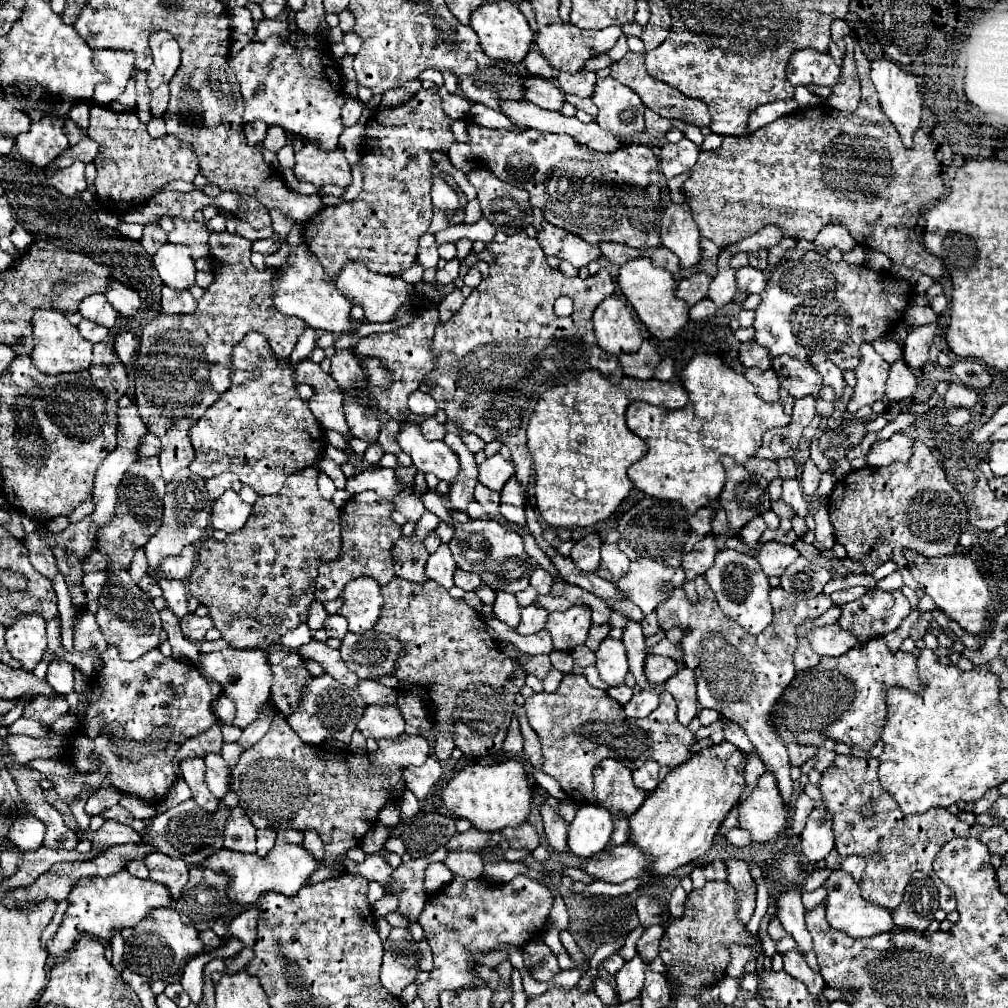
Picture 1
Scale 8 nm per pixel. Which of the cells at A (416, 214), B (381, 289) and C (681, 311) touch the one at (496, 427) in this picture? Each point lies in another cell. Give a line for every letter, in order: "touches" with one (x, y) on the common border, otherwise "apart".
A: apart
B: apart
C: touches (616, 283)

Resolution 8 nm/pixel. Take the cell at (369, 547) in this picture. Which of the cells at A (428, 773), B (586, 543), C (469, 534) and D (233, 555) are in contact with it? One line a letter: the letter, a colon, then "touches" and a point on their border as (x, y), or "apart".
A: apart
B: apart
C: apart
D: touches (334, 558)

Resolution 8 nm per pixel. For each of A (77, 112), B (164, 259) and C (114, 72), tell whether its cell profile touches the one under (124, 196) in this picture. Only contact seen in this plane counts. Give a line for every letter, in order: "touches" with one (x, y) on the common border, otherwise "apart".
A: touches (88, 116)
B: apart
C: touches (99, 105)

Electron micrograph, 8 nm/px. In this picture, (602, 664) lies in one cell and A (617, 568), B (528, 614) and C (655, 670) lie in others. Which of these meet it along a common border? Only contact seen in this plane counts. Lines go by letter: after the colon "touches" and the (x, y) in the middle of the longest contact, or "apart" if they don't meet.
A: apart
B: apart
C: apart

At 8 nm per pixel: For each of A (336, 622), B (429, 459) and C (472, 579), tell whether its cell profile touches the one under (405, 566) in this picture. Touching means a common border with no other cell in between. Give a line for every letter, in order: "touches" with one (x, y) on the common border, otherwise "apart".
A: apart
B: apart
C: apart

